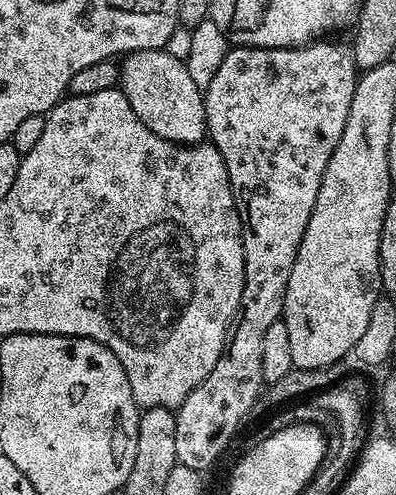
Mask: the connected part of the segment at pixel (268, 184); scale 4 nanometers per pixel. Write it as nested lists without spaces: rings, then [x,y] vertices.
[[[320,38],[312,40],[310,44],[303,44],[300,48],[240,48],[232,47],[227,53],[225,62],[221,62],[221,70],[213,74],[213,82],[203,92],[203,105],[205,106],[205,118],[207,119],[207,136],[210,143],[221,154],[225,162],[225,170],[229,174],[229,186],[235,199],[235,209],[239,211],[239,217],[243,223],[243,249],[245,250],[245,290],[241,290],[241,302],[235,315],[235,320],[231,324],[231,329],[227,332],[227,341],[223,347],[221,358],[217,358],[217,366],[213,366],[209,378],[201,382],[181,402],[175,412],[175,425],[177,426],[177,461],[180,464],[189,466],[193,470],[206,473],[207,468],[211,468],[219,460],[219,455],[231,444],[231,439],[235,436],[235,431],[243,424],[243,419],[252,411],[256,411],[259,398],[263,394],[264,382],[261,374],[261,353],[265,333],[273,322],[280,320],[283,314],[283,303],[285,302],[285,290],[289,282],[289,274],[293,270],[293,262],[297,258],[297,250],[301,246],[301,238],[309,226],[309,218],[313,214],[313,206],[317,202],[317,190],[321,190],[321,178],[325,174],[325,166],[329,166],[329,158],[333,150],[337,150],[337,142],[341,142],[341,134],[345,130],[345,122],[349,118],[349,102],[353,102],[353,90],[357,79],[357,69],[355,59],[350,47],[346,43],[334,44],[331,38]]]

